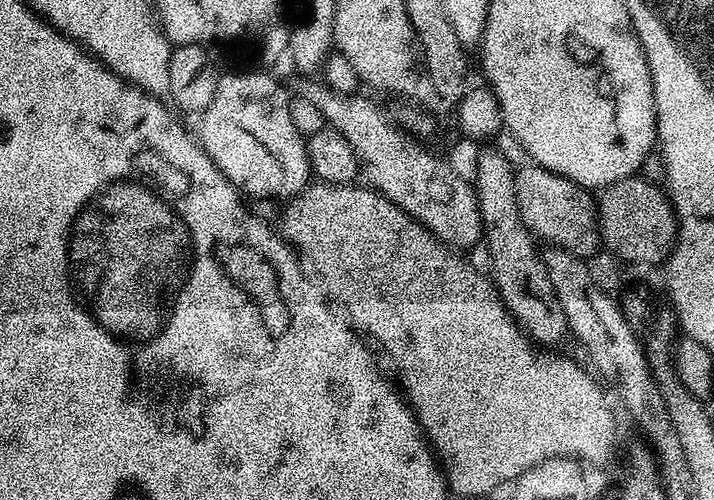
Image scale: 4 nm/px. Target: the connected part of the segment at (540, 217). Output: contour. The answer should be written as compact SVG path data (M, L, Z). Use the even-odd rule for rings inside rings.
M529 163L527 167L516 168L516 197L522 222L533 237L581 258L589 258L601 251L598 204L593 193L562 174L541 168L539 164Z

